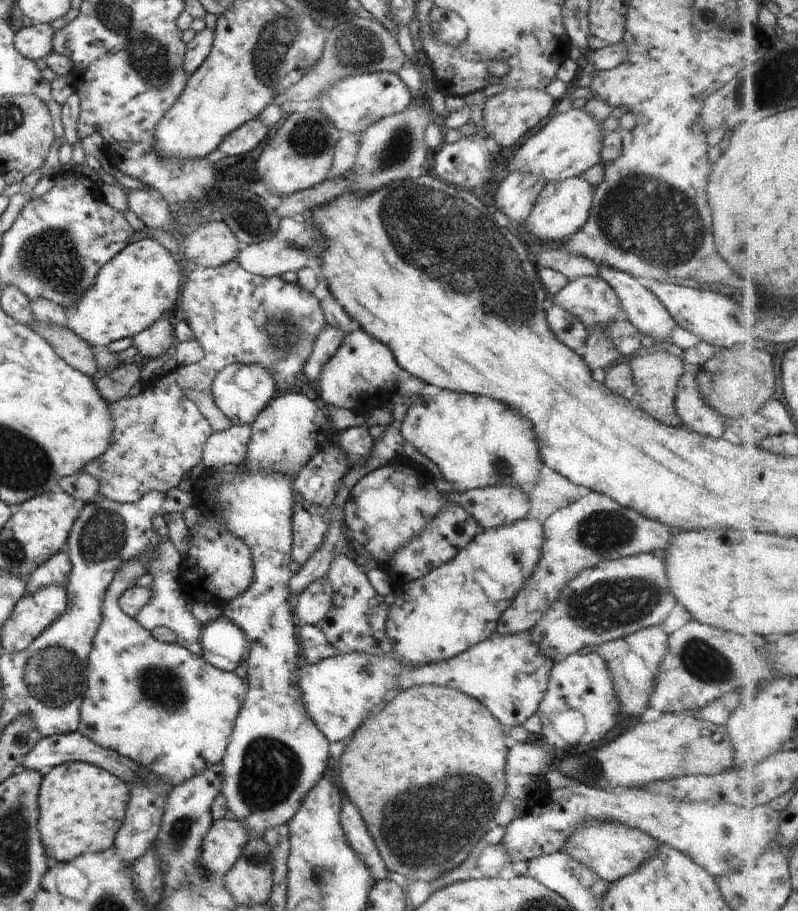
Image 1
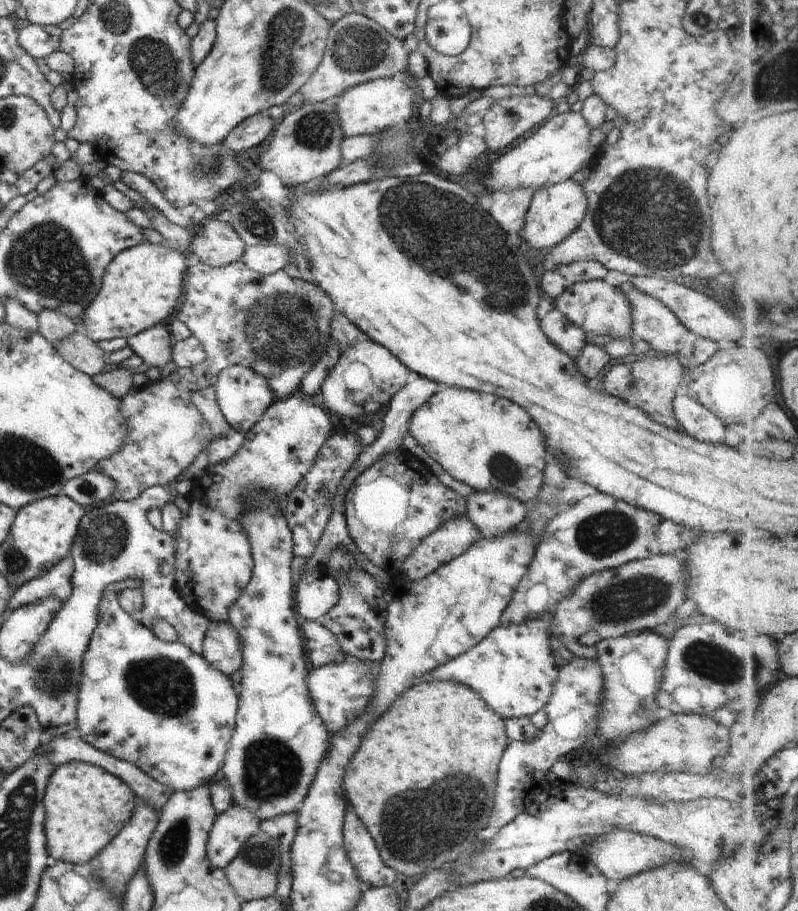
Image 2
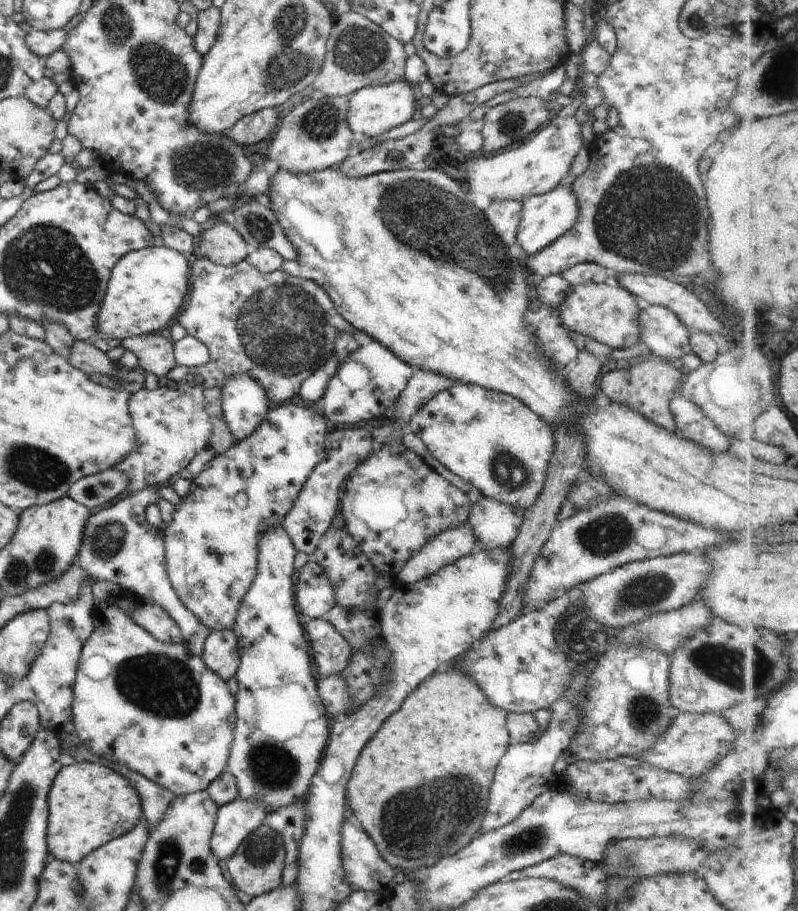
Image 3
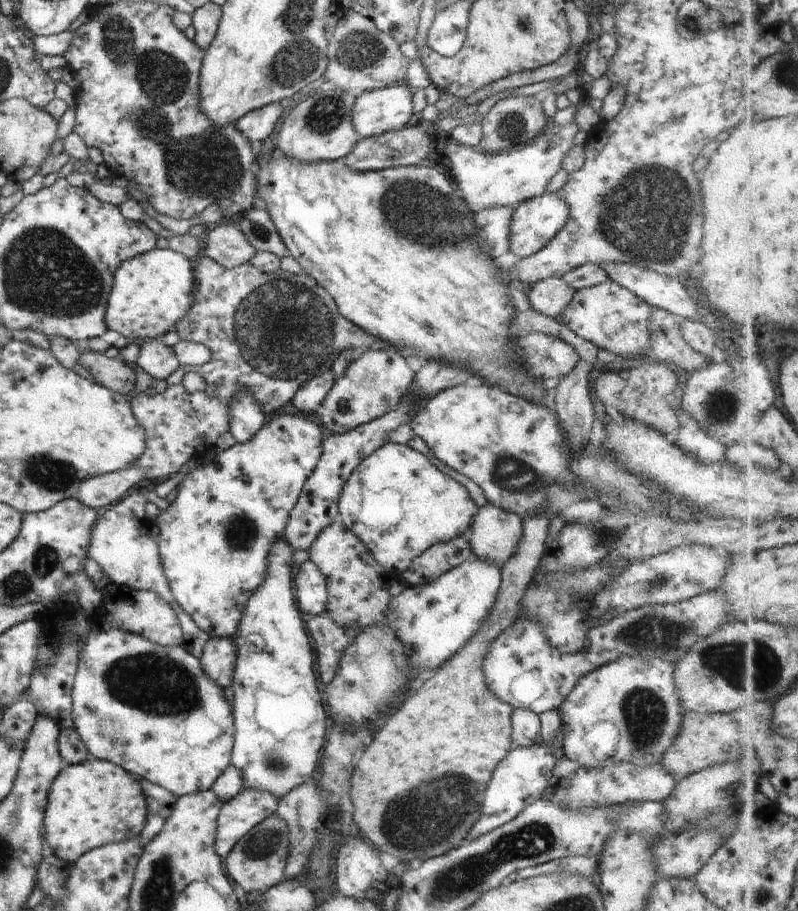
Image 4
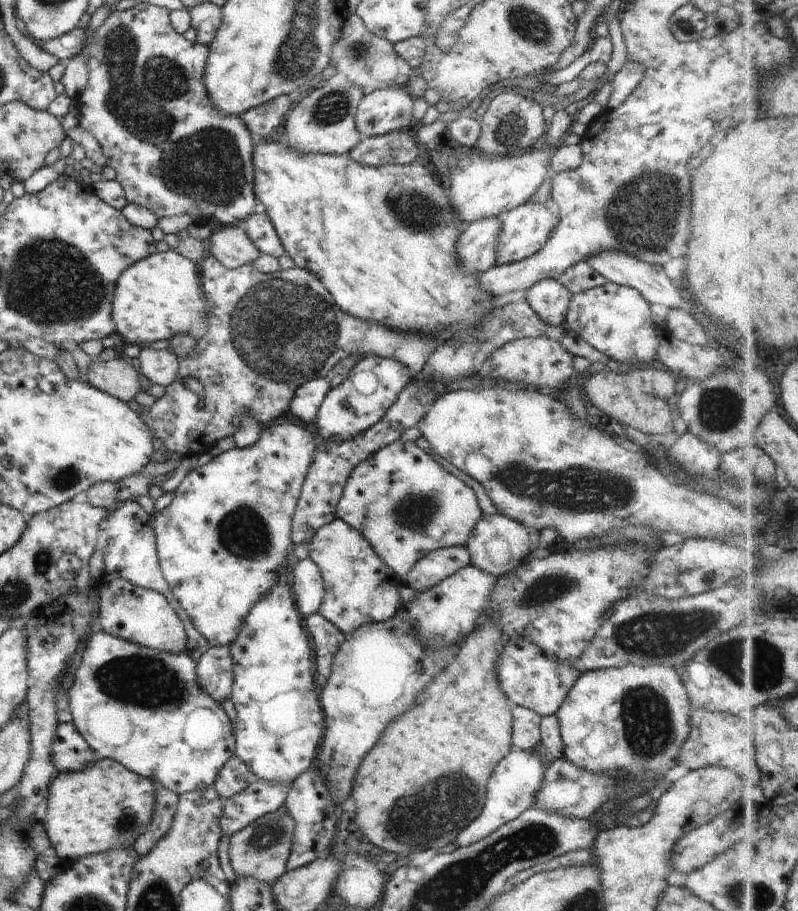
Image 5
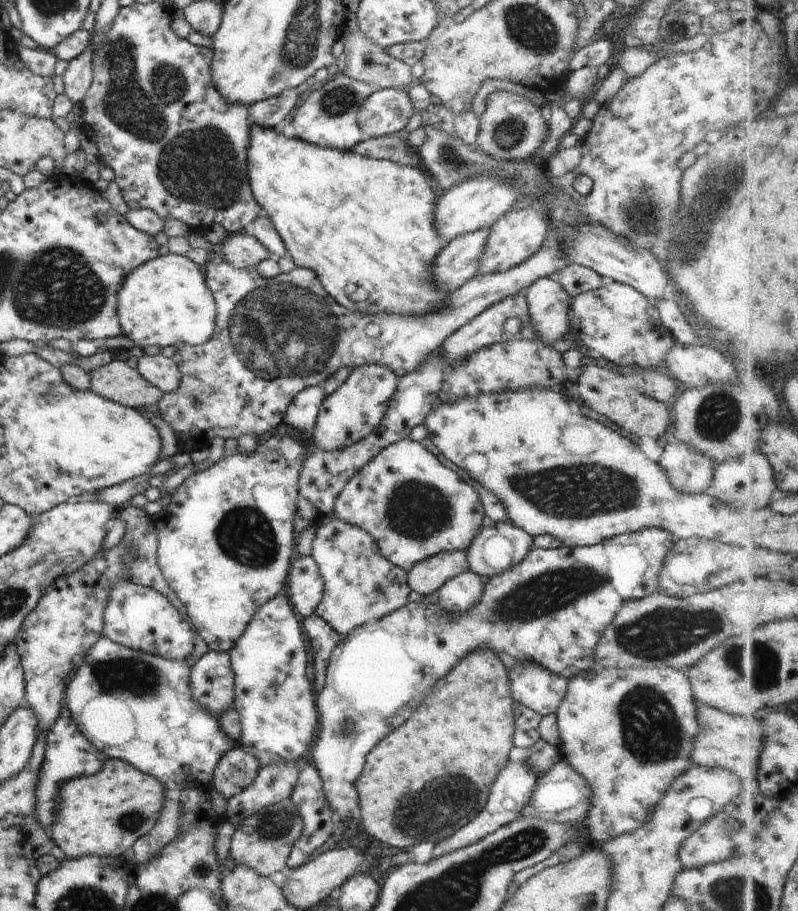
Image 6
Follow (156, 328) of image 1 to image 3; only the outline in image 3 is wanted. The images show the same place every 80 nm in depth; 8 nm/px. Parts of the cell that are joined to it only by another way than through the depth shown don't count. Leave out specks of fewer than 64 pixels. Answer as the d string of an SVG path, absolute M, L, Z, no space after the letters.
M152 333L142 337L130 337L116 342L125 350L130 350L138 358L138 369L150 372L160 378L166 376L177 365L173 353L173 343L167 333Z

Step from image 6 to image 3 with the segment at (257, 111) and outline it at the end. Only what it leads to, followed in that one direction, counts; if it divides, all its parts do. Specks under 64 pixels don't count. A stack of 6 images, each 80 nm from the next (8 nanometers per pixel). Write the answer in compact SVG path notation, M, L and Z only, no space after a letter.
M274 107L262 109L235 122L234 126L225 130L225 134L246 147L272 136L278 128L280 118L281 114L278 114Z

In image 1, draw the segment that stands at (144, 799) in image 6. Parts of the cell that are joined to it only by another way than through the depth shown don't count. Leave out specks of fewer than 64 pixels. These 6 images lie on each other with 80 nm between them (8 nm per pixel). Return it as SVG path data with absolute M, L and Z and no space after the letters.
M75 761L52 768L42 776L37 801L37 830L45 855L61 865L86 852L108 850L114 846L129 801L128 785L98 766Z

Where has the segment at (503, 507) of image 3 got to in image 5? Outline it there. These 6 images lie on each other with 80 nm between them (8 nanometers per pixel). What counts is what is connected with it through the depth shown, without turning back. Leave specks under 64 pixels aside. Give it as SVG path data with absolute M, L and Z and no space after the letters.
M500 513L484 515L475 524L472 534L465 544L470 557L470 564L480 570L501 577L514 571L530 554L533 536L525 526Z

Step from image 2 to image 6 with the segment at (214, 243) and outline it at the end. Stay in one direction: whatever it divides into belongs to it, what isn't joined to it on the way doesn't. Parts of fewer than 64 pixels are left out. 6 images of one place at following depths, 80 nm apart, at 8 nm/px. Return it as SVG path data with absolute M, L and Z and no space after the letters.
M244 231L227 236L215 247L215 252L237 269L255 267L259 262L274 258L263 244Z

